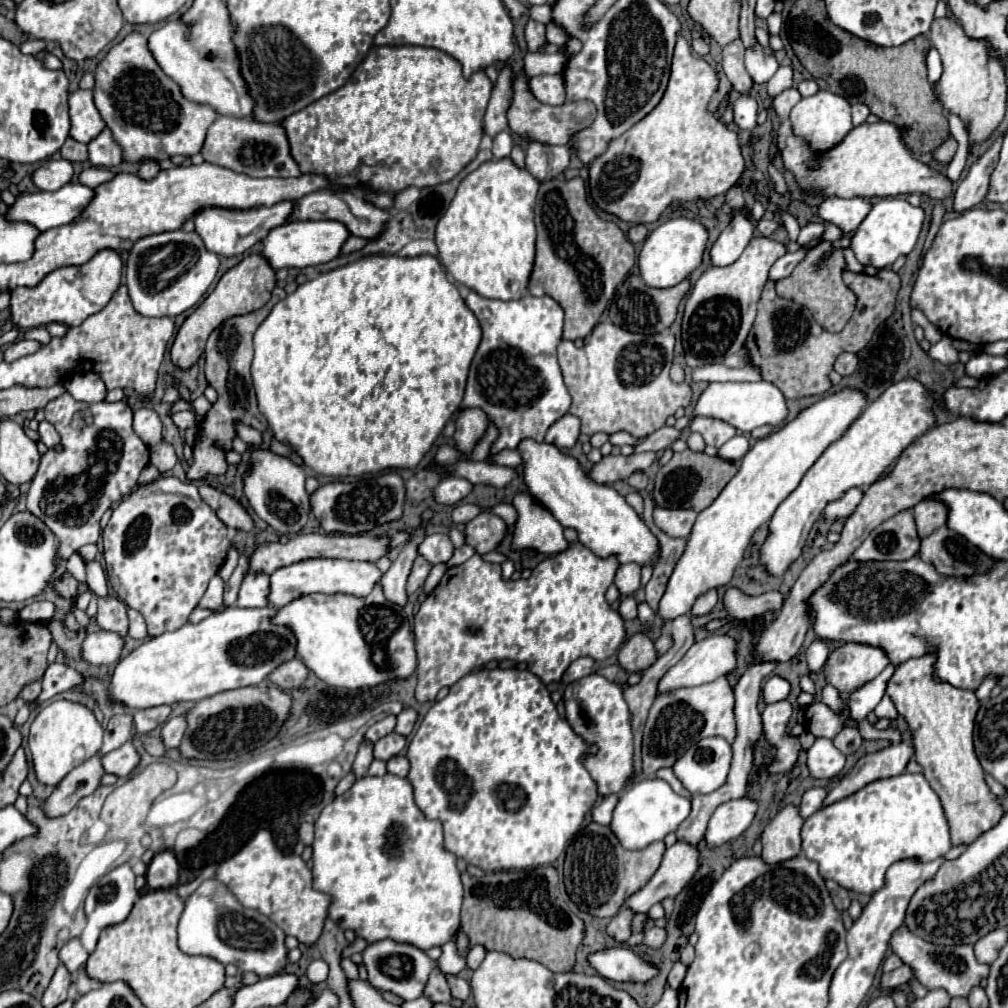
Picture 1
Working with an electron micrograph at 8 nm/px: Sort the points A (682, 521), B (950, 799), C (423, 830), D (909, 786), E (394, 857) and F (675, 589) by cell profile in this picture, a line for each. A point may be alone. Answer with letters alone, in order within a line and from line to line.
A
B
C E
D
F

